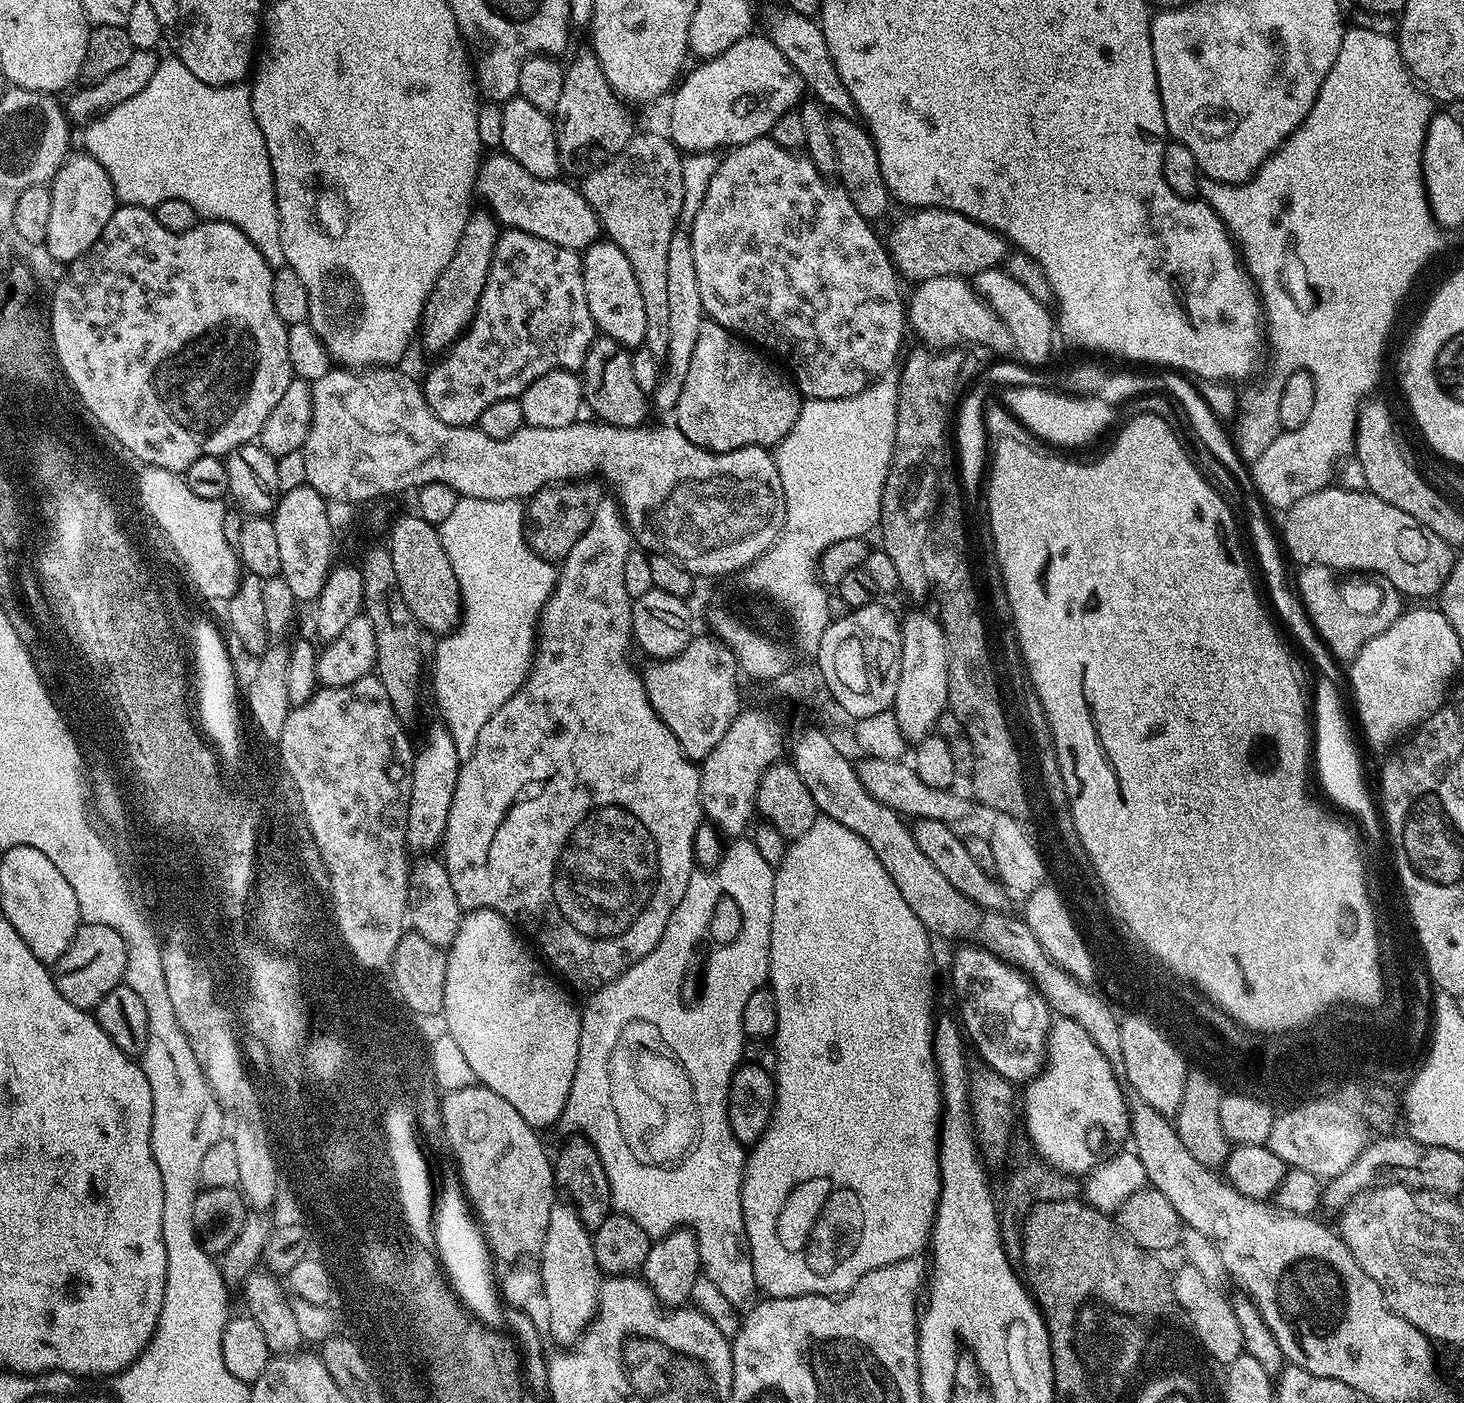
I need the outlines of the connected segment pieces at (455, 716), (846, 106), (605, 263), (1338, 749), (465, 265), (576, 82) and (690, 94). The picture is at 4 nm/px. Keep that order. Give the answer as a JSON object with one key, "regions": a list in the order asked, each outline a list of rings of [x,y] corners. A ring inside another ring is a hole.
{"regions":[[[[460,498],[450,518],[438,525],[442,550],[446,550],[454,578],[458,578],[462,615],[456,629],[439,637],[436,661],[432,664],[432,682],[436,704],[440,707],[439,719],[447,726],[450,738],[454,738],[454,750],[458,750],[462,762],[474,754],[478,733],[490,722],[490,714],[505,704],[528,677],[532,658],[536,655],[540,611],[556,585],[557,565],[541,558],[524,536],[525,515],[525,505],[518,500]]],[[[777,6],[772,8],[764,16],[764,28],[772,39],[772,44],[788,59],[788,64],[808,83],[811,94],[827,109],[829,113],[849,118],[857,115],[854,98],[846,90],[842,78],[832,61],[830,46],[826,46],[824,31],[819,23],[811,16],[803,16],[792,11],[791,8]]],[[[601,238],[583,249],[580,265],[586,286],[586,306],[590,306],[590,318],[594,318],[597,333],[608,336],[624,350],[641,347],[646,338],[646,309],[626,254],[611,240]]],[[[1323,678],[1314,684],[1314,776],[1320,779],[1327,799],[1341,813],[1349,812],[1360,819],[1360,824],[1376,836],[1382,832],[1382,820],[1378,815],[1378,804],[1372,801],[1368,788],[1364,785],[1364,772],[1360,769],[1360,756],[1352,745],[1352,736],[1348,733],[1348,720],[1344,717],[1344,704],[1340,701],[1341,689]]],[[[487,210],[481,212],[473,211],[466,222],[466,230],[458,242],[458,250],[454,250],[454,258],[450,258],[450,263],[444,267],[442,274],[436,279],[436,284],[428,295],[428,304],[424,308],[424,318],[418,329],[419,343],[424,343],[424,348],[428,352],[443,353],[455,344],[463,332],[468,329],[468,323],[474,318],[478,298],[482,298],[482,286],[486,286],[486,278],[490,274],[490,262],[494,258],[494,246],[498,235],[498,225],[496,217]]],[[[590,50],[580,52],[567,65],[562,82],[562,95],[554,113],[556,141],[561,157],[568,158],[594,146],[613,156],[623,150],[637,131],[629,105],[617,96],[602,74],[598,58]]],[[[756,34],[743,36],[718,58],[697,64],[700,65],[688,77],[685,75],[679,81],[675,89],[676,97],[672,100],[670,139],[681,153],[715,153],[716,148],[727,149],[729,146],[756,140],[774,126],[777,116],[793,111],[801,103],[802,96],[798,93],[783,92],[780,89],[784,84],[780,76],[772,80],[776,89],[764,92],[764,48]],[[712,76],[716,79],[713,84]],[[712,88],[716,96],[712,96]],[[740,104],[752,112],[761,108],[768,116],[744,116],[740,120]]]]}

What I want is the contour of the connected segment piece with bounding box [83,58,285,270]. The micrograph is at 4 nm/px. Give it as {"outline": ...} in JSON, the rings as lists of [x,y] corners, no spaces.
{"outline":[[[164,58],[161,59],[158,70],[154,70],[154,78],[150,78],[149,84],[139,94],[134,94],[134,98],[126,98],[126,102],[122,102],[122,106],[114,106],[110,111],[97,116],[96,119],[89,120],[83,132],[83,151],[87,155],[93,156],[102,166],[102,170],[106,170],[106,174],[110,174],[110,182],[114,182],[116,198],[121,205],[137,204],[140,208],[155,210],[158,205],[170,198],[182,198],[182,202],[190,202],[190,206],[194,206],[197,217],[204,220],[221,220],[238,226],[238,230],[242,230],[242,234],[246,234],[246,238],[250,238],[250,242],[254,242],[254,246],[258,246],[262,258],[266,258],[266,262],[272,269],[285,267],[282,254],[282,230],[278,218],[276,187],[272,181],[270,158],[266,150],[264,135],[262,130],[258,130],[258,122],[254,118],[251,91],[243,83],[228,84],[224,88],[210,86],[206,82],[202,82],[202,78],[194,78],[194,74],[190,74],[190,70],[186,70],[186,66],[181,60]]]}

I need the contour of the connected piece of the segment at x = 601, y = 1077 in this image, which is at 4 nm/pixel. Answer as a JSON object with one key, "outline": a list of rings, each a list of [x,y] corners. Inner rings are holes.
{"outline":[[[736,838],[736,839],[733,839],[733,840],[732,840],[732,841],[731,841],[731,843],[729,843],[729,844],[728,844],[728,845],[727,845],[727,847],[725,847],[725,850],[724,850],[724,859],[723,859],[723,860],[721,860],[721,861],[720,861],[720,863],[719,863],[719,864],[717,864],[717,865],[716,865],[716,867],[715,867],[715,868],[713,868],[713,869],[711,869],[711,870],[694,870],[694,871],[692,871],[692,873],[691,873],[691,874],[690,874],[690,886],[686,886],[686,894],[682,894],[682,902],[678,902],[678,906],[677,906],[677,907],[676,907],[676,909],[675,909],[675,910],[674,910],[674,914],[670,914],[670,922],[666,922],[666,930],[665,930],[665,931],[664,931],[664,933],[663,933],[663,934],[662,934],[662,938],[661,938],[661,939],[660,939],[660,941],[659,941],[659,942],[658,942],[658,946],[654,946],[654,950],[650,950],[650,954],[646,954],[646,958],[642,958],[642,959],[641,959],[641,960],[639,960],[639,961],[638,961],[638,962],[634,962],[634,963],[633,963],[633,964],[632,964],[632,965],[630,965],[630,967],[629,967],[629,968],[627,968],[627,970],[625,970],[625,972],[623,972],[623,974],[621,974],[621,975],[620,975],[620,976],[616,976],[616,977],[614,977],[614,978],[613,978],[613,980],[612,980],[612,981],[610,981],[610,982],[609,982],[609,983],[608,983],[608,984],[604,984],[604,985],[603,985],[603,986],[602,986],[602,987],[600,987],[600,988],[597,988],[597,989],[595,989],[595,991],[593,991],[593,992],[592,992],[592,993],[591,993],[591,995],[589,995],[589,996],[592,996],[592,997],[590,997],[590,998],[589,998],[589,1000],[588,1000],[588,1005],[586,1005],[586,1006],[585,1006],[585,1005],[583,1005],[583,1008],[582,1008],[582,1015],[581,1015],[581,1017],[580,1017],[580,1025],[581,1025],[581,1029],[580,1029],[580,1037],[581,1037],[581,1038],[580,1038],[580,1045],[579,1045],[579,1046],[578,1046],[578,1052],[579,1052],[579,1053],[580,1053],[580,1057],[579,1057],[579,1058],[578,1058],[578,1066],[577,1066],[577,1067],[576,1067],[576,1069],[575,1069],[575,1070],[574,1070],[574,1078],[573,1078],[573,1079],[572,1079],[572,1085],[571,1085],[571,1086],[570,1086],[570,1094],[569,1094],[569,1095],[568,1095],[568,1101],[567,1101],[567,1102],[566,1102],[566,1104],[565,1104],[565,1106],[564,1106],[564,1108],[563,1108],[563,1110],[561,1110],[561,1111],[560,1111],[560,1116],[559,1116],[559,1119],[558,1119],[558,1124],[559,1124],[559,1127],[561,1127],[561,1126],[562,1126],[562,1127],[564,1127],[564,1128],[565,1128],[565,1130],[566,1130],[566,1131],[565,1131],[565,1133],[568,1133],[568,1134],[579,1134],[579,1135],[582,1135],[582,1136],[584,1136],[584,1137],[586,1137],[586,1139],[587,1139],[587,1140],[588,1140],[588,1141],[590,1141],[590,1143],[592,1143],[592,1144],[593,1144],[593,1146],[595,1146],[595,1147],[596,1147],[596,1149],[597,1149],[597,1150],[598,1150],[598,1154],[599,1154],[599,1155],[600,1155],[600,1157],[601,1157],[601,1158],[602,1158],[602,1166],[603,1166],[603,1167],[604,1167],[604,1169],[605,1169],[605,1170],[606,1170],[606,1178],[607,1178],[607,1179],[608,1179],[608,1181],[609,1181],[609,1182],[610,1182],[610,1198],[611,1198],[611,1199],[612,1199],[612,1206],[613,1206],[613,1209],[615,1209],[615,1211],[616,1211],[616,1212],[617,1212],[617,1213],[619,1213],[619,1215],[621,1215],[621,1216],[629,1216],[629,1217],[630,1217],[630,1218],[634,1218],[634,1222],[638,1222],[638,1226],[642,1226],[642,1230],[646,1230],[646,1234],[647,1234],[647,1235],[648,1235],[648,1236],[650,1236],[650,1237],[653,1237],[653,1238],[659,1238],[659,1237],[661,1237],[661,1236],[665,1236],[665,1235],[666,1235],[666,1234],[667,1234],[667,1233],[668,1233],[668,1232],[673,1232],[673,1231],[674,1231],[674,1229],[676,1229],[676,1228],[691,1228],[691,1229],[692,1229],[692,1231],[693,1231],[693,1232],[695,1232],[695,1233],[696,1233],[696,1241],[697,1241],[697,1242],[698,1242],[698,1254],[699,1254],[699,1255],[700,1255],[700,1267],[701,1267],[701,1269],[702,1269],[702,1272],[703,1272],[703,1275],[704,1275],[704,1276],[705,1276],[705,1277],[706,1277],[706,1279],[707,1279],[707,1280],[709,1280],[709,1281],[710,1281],[710,1282],[714,1282],[714,1286],[718,1286],[718,1290],[722,1290],[722,1294],[723,1294],[723,1295],[724,1295],[724,1297],[726,1297],[726,1298],[727,1298],[727,1299],[728,1299],[728,1300],[729,1300],[729,1302],[730,1302],[730,1306],[734,1306],[734,1307],[735,1307],[735,1308],[737,1308],[737,1310],[747,1310],[747,1309],[749,1309],[749,1308],[751,1308],[751,1307],[752,1307],[752,1305],[753,1305],[753,1303],[754,1303],[754,1301],[755,1301],[755,1300],[756,1300],[756,1299],[757,1299],[757,1296],[758,1296],[758,1289],[757,1289],[757,1287],[756,1287],[756,1279],[755,1279],[755,1278],[754,1278],[754,1266],[753,1266],[753,1265],[752,1265],[752,1255],[750,1255],[750,1253],[749,1253],[749,1252],[748,1252],[748,1239],[747,1239],[747,1238],[746,1238],[746,1230],[745,1230],[745,1229],[744,1229],[744,1219],[743,1219],[743,1218],[742,1218],[742,1194],[741,1194],[741,1193],[740,1193],[740,1191],[741,1191],[741,1190],[742,1190],[742,1178],[743,1178],[743,1177],[744,1177],[744,1161],[745,1161],[745,1159],[746,1159],[746,1148],[745,1148],[745,1145],[743,1145],[743,1144],[740,1144],[740,1143],[739,1143],[739,1142],[738,1142],[738,1138],[734,1138],[734,1137],[733,1137],[733,1136],[732,1136],[732,1131],[731,1131],[731,1130],[730,1130],[730,1122],[729,1122],[729,1121],[728,1121],[728,1091],[729,1091],[729,1090],[730,1090],[730,1082],[731,1082],[731,1081],[732,1081],[732,1075],[733,1075],[733,1074],[734,1074],[734,1073],[735,1073],[735,1072],[736,1072],[736,1070],[737,1070],[737,1068],[739,1068],[739,1067],[740,1067],[740,1065],[741,1065],[741,1063],[742,1063],[742,1057],[740,1057],[740,1055],[742,1055],[742,1054],[743,1054],[743,1052],[744,1052],[744,1044],[745,1044],[745,1045],[746,1045],[746,1037],[745,1037],[745,1034],[744,1034],[744,1031],[743,1031],[743,1030],[742,1030],[742,1010],[746,1010],[746,1002],[747,1002],[747,1000],[749,1000],[749,999],[750,999],[750,994],[754,994],[754,990],[758,990],[758,989],[759,989],[759,988],[762,988],[762,987],[765,987],[765,985],[767,985],[767,984],[768,984],[768,959],[769,959],[769,958],[770,958],[770,922],[771,922],[771,921],[772,921],[772,915],[773,915],[773,914],[774,914],[774,878],[775,878],[775,877],[776,877],[776,874],[775,874],[775,871],[774,871],[774,866],[773,866],[773,864],[771,864],[771,863],[770,863],[770,862],[766,862],[766,858],[762,858],[762,854],[761,854],[761,852],[759,852],[759,850],[758,850],[758,846],[757,846],[757,845],[756,845],[756,844],[755,844],[755,843],[754,843],[754,842],[753,842],[753,840],[751,840],[751,838]],[[706,892],[714,892],[714,894],[712,894],[712,896],[717,896],[717,897],[718,897],[718,898],[719,898],[719,899],[720,899],[720,901],[723,901],[723,900],[724,900],[724,899],[725,899],[725,898],[727,898],[727,899],[728,899],[728,896],[729,896],[729,898],[730,898],[730,899],[732,899],[732,900],[733,900],[733,902],[734,902],[734,903],[736,903],[736,908],[737,908],[737,910],[738,910],[738,911],[740,911],[740,933],[738,933],[738,934],[737,934],[737,933],[735,933],[735,935],[733,935],[733,936],[732,936],[732,941],[731,941],[731,942],[730,942],[730,946],[729,946],[729,948],[727,948],[727,950],[726,950],[726,952],[725,952],[725,954],[717,954],[717,956],[716,956],[716,957],[713,957],[713,961],[712,961],[712,967],[711,967],[711,973],[710,973],[710,974],[709,974],[709,975],[708,975],[708,986],[707,986],[707,993],[706,993],[706,994],[703,994],[703,996],[702,996],[702,998],[701,998],[701,1000],[700,1000],[700,1001],[699,1001],[699,1002],[698,1002],[698,1006],[695,1006],[695,1007],[691,1007],[691,1009],[690,1009],[690,1010],[686,1010],[686,1008],[685,1008],[685,1007],[681,1007],[681,1005],[680,1005],[680,1004],[677,1004],[677,996],[676,996],[676,992],[677,992],[677,983],[678,983],[678,981],[679,981],[679,977],[680,977],[680,972],[681,972],[681,968],[682,968],[682,967],[683,967],[683,965],[684,965],[684,962],[685,962],[685,960],[688,960],[688,954],[689,954],[689,949],[690,949],[690,947],[691,947],[691,945],[692,945],[692,944],[693,944],[693,942],[694,942],[694,938],[695,938],[695,936],[700,936],[700,933],[701,933],[701,931],[702,931],[702,929],[704,929],[704,923],[705,923],[705,922],[706,922],[706,921],[707,921],[707,920],[708,920],[708,917],[710,917],[710,916],[711,916],[711,914],[710,914],[710,904],[706,904],[706,902],[704,902],[704,894],[706,894]],[[694,904],[706,904],[706,912],[704,912],[704,914],[700,914],[700,922],[692,922],[692,920],[686,920],[686,916],[690,916],[690,912],[692,912],[692,906],[694,906]],[[728,968],[736,968],[736,976],[732,976],[732,972],[728,972]],[[612,1042],[616,1042],[616,1044],[614,1044],[614,1054],[610,1054],[610,1055],[609,1055],[609,1054],[608,1054],[608,1049],[609,1049],[609,1048],[611,1048],[611,1046],[612,1046]],[[690,1076],[700,1076],[700,1102],[699,1102],[699,1103],[698,1103],[698,1104],[697,1104],[697,1105],[696,1105],[696,1104],[695,1104],[695,1096],[694,1096],[694,1088],[693,1088],[693,1087],[692,1087],[692,1085],[691,1085],[691,1082],[690,1082]],[[656,1164],[676,1164],[676,1165],[674,1165],[674,1166],[673,1166],[673,1168],[659,1168],[659,1166],[658,1166],[658,1165],[656,1165]]]}

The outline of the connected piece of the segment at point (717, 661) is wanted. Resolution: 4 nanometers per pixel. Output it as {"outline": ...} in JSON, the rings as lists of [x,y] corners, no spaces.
{"outline":[[[712,634],[707,635],[697,635],[686,646],[686,650],[682,650],[676,656],[665,660],[652,660],[649,668],[643,669],[642,672],[644,689],[650,698],[650,706],[654,706],[662,722],[666,722],[674,738],[678,738],[678,746],[682,746],[684,753],[693,762],[703,762],[708,757],[710,750],[714,750],[718,742],[722,742],[726,730],[730,730],[734,718],[742,711],[740,684],[736,681],[736,676],[738,677],[736,656],[723,640]]]}

